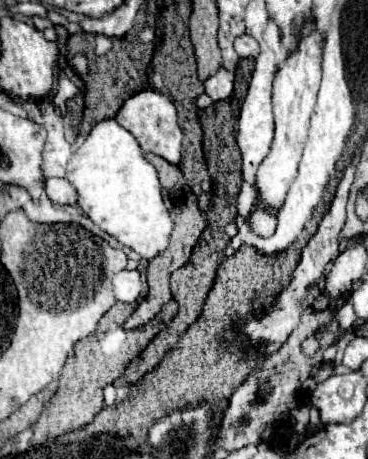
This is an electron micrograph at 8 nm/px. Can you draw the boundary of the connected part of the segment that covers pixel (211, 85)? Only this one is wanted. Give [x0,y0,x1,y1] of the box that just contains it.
[203,69,233,101]

